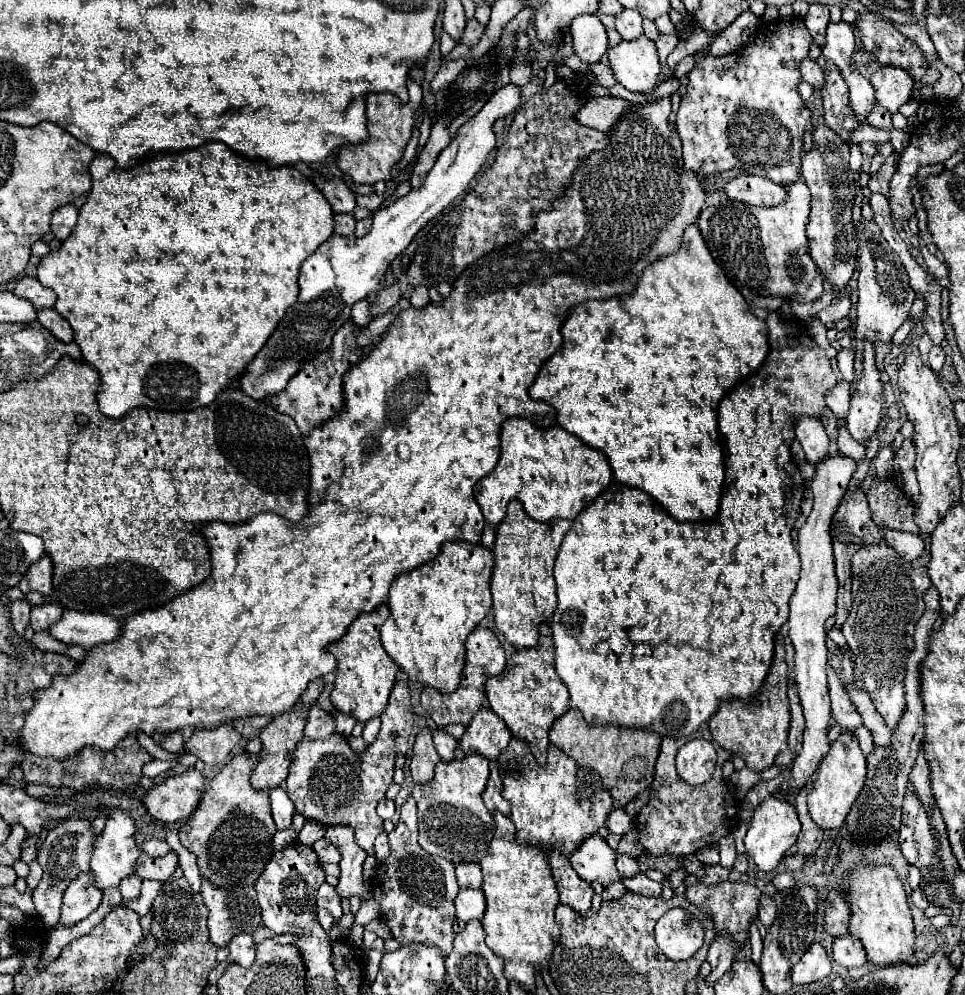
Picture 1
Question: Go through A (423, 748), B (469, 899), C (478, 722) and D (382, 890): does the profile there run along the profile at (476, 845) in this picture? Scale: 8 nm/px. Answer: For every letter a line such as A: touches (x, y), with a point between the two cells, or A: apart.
A: touches (432, 778)
B: apart
C: touches (479, 754)
D: touches (418, 840)

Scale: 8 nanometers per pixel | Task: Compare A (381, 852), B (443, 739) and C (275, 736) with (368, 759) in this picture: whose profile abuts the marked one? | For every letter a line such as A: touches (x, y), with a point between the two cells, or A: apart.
A: touches (374, 841)
B: apart
C: touches (291, 761)

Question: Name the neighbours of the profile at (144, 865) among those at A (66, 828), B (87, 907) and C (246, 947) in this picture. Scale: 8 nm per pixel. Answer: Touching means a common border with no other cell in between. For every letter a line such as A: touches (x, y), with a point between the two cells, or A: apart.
A: apart
B: apart
C: apart

